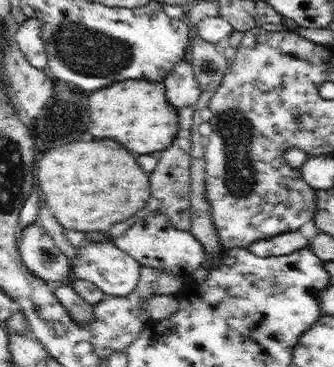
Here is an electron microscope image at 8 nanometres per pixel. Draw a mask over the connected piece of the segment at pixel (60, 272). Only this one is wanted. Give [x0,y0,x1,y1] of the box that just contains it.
[19,223,71,284]

